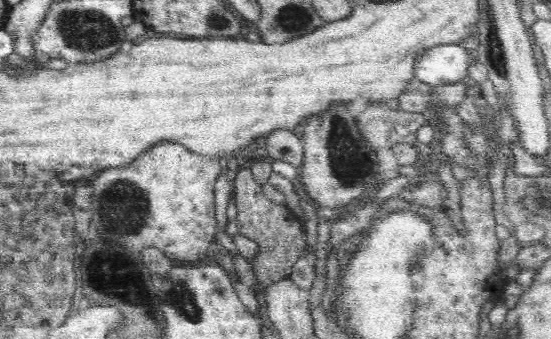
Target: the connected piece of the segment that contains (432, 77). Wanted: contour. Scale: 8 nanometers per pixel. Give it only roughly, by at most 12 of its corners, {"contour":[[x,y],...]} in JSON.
{"contour":[[436,46],[416,63],[416,79],[431,87],[468,77],[473,49]]}

